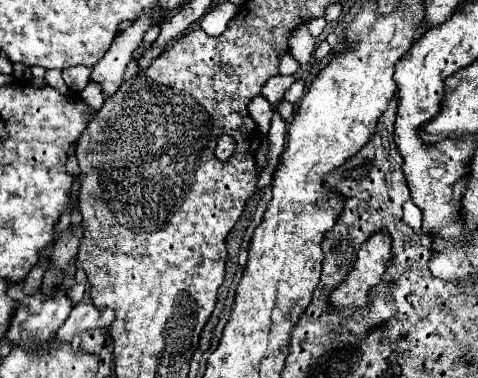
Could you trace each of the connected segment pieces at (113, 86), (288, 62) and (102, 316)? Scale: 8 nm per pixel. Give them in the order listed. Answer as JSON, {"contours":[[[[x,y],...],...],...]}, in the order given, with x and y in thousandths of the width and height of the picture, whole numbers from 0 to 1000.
{"contours":[[[[314,42],[285,48],[272,74],[247,90],[247,106],[238,106],[222,148],[192,180],[192,212],[213,228],[213,243],[222,254],[234,254],[251,233],[259,212],[259,180],[276,153],[280,132],[293,122],[301,85],[314,69],[322,69],[322,58],[339,58],[339,53],[343,48],[314,48]]],[[[590,138],[586,143],[586,196],[615,198],[623,185],[628,185],[628,169],[603,138]]],[[[163,799],[155,804],[146,836],[138,841],[138,852],[121,868],[121,899],[130,905],[151,905],[155,884],[172,884],[188,868],[213,868],[213,862],[230,862],[238,847],[238,825],[230,815],[205,820],[197,804],[176,804]]]]}

